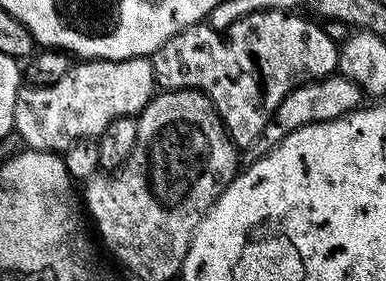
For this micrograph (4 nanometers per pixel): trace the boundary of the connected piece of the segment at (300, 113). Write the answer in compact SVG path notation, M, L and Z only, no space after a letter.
M339 72L294 88L286 96L286 100L282 100L282 104L274 108L274 116L268 121L266 128L262 128L258 140L254 140L254 144L250 144L243 151L243 161L245 163L256 162L274 148L278 148L278 144L282 144L282 140L286 140L290 132L298 132L298 128L338 120L345 118L348 114L353 114L354 111L360 109L365 98L366 95L358 88L358 84L354 84L354 80L346 80L346 76L342 76Z

